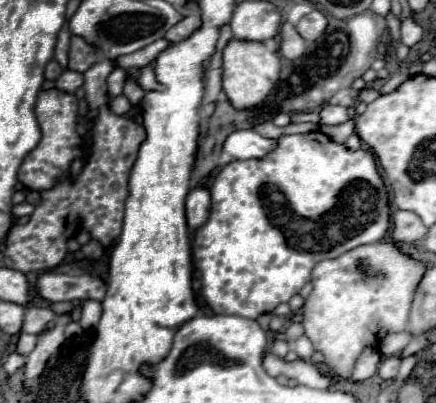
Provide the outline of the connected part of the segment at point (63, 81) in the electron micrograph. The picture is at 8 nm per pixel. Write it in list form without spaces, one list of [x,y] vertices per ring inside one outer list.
[[[65,70],[61,74],[61,78],[55,82],[55,86],[65,90],[65,92],[77,92],[79,88],[83,88],[83,74],[73,72],[73,70]]]

